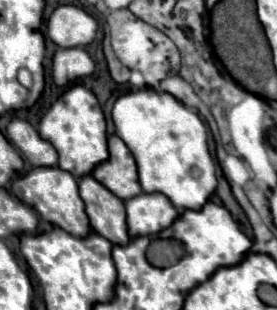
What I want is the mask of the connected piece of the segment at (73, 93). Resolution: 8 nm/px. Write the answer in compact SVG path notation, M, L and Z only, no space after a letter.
M72 86L66 90L40 118L38 134L48 140L58 152L58 168L68 170L74 178L90 174L96 164L108 158L106 146L106 120L96 96L85 86Z

